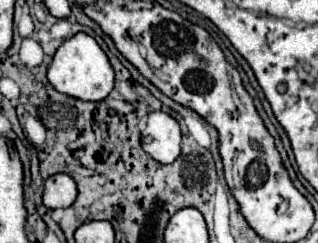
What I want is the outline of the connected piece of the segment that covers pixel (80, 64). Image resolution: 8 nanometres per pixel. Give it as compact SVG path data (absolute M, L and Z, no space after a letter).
M79 32L71 38L67 38L55 52L53 62L47 72L49 84L67 96L73 96L77 100L89 100L89 102L101 102L109 96L113 90L113 68L105 56L105 52L99 48L95 38Z

